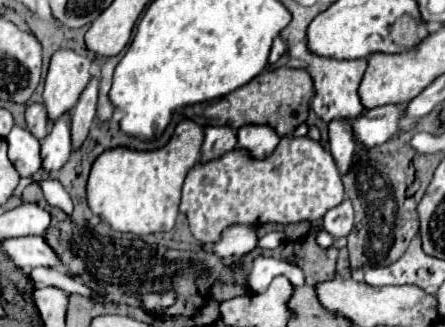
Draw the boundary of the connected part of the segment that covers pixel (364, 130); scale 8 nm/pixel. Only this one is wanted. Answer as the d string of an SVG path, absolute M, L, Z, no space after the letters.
M379 106L363 112L351 122L351 132L355 142L365 148L381 146L391 140L399 130L399 120L403 118L403 106Z

